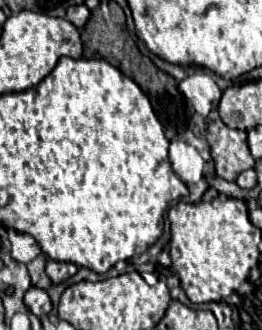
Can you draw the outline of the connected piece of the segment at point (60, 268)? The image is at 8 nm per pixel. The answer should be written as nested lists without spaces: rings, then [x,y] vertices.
[[[48,260],[46,264],[46,274],[50,276],[50,280],[54,284],[60,284],[64,282],[66,278],[70,278],[77,273],[78,267],[72,263],[56,262],[56,260]]]

